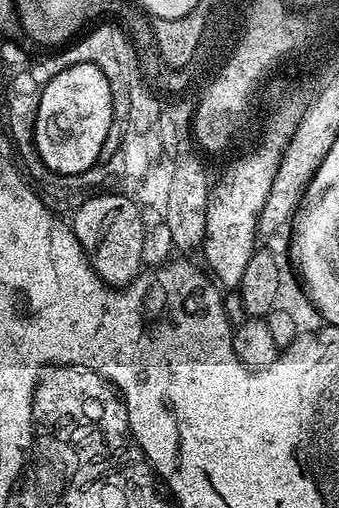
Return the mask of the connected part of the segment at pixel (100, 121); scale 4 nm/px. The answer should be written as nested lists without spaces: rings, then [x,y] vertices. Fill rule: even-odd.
[[[81,62],[60,71],[35,101],[33,143],[42,164],[53,173],[81,173],[98,164],[108,128],[115,121],[112,93],[104,73]]]

